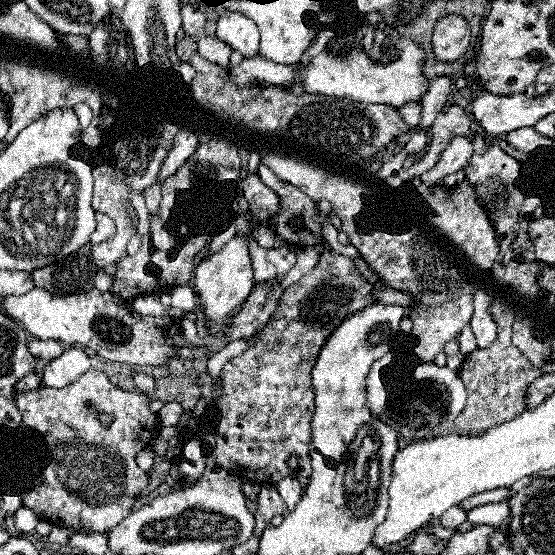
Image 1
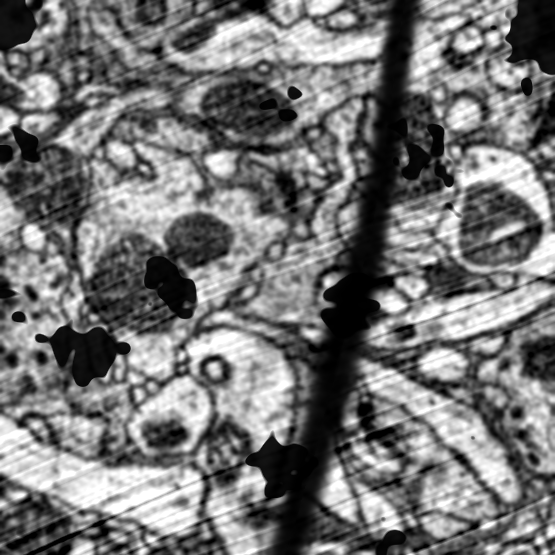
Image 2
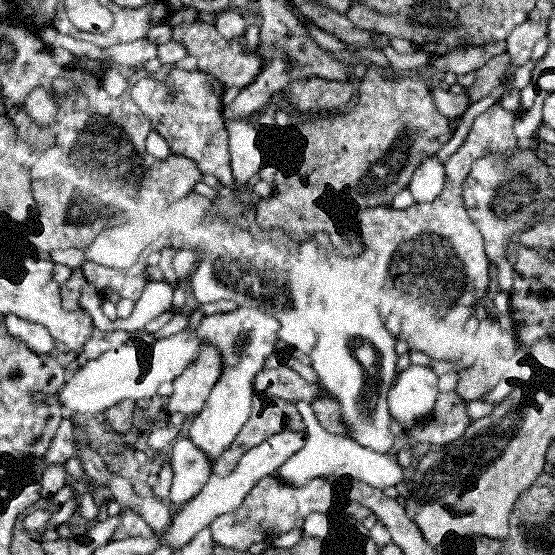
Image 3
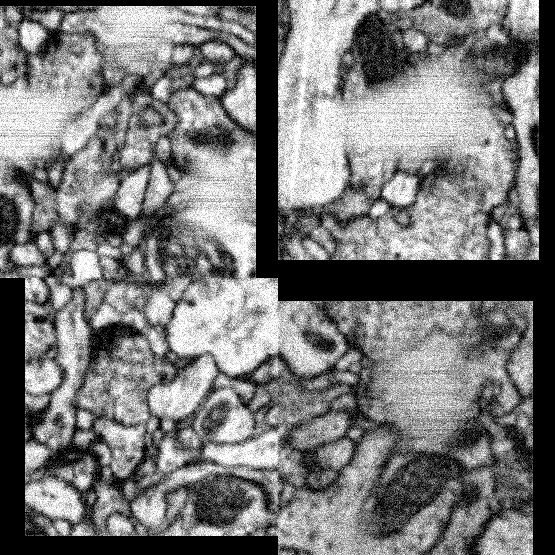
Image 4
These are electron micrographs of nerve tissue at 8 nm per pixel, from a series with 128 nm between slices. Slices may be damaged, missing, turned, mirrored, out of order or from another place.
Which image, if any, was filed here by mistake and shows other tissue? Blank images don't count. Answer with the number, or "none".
none

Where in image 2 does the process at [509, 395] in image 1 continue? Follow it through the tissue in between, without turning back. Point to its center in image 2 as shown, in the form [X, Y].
[112, 401]

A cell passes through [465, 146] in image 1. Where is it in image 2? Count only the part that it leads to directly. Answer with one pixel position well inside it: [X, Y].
[118, 153]

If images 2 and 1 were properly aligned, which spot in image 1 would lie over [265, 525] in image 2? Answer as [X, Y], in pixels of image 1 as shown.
[335, 505]

